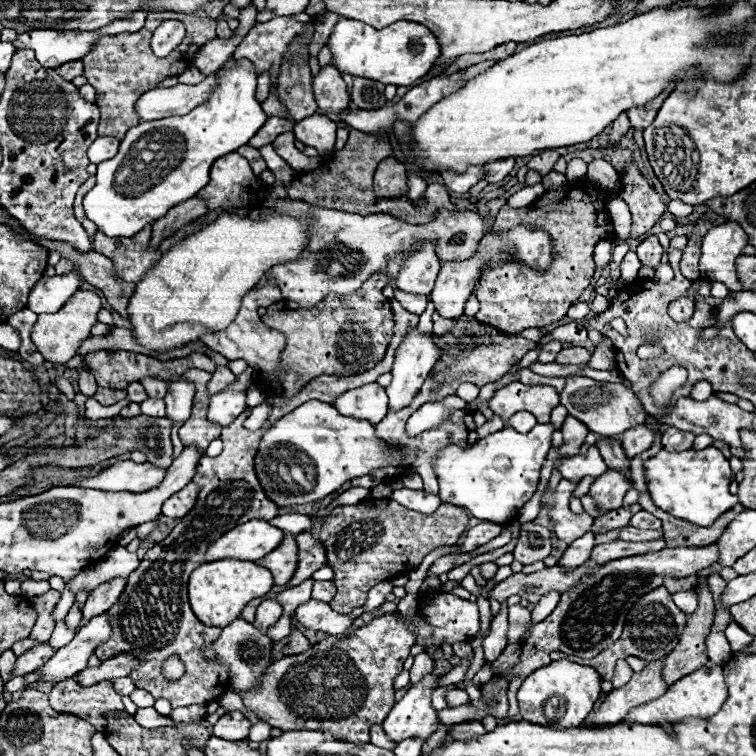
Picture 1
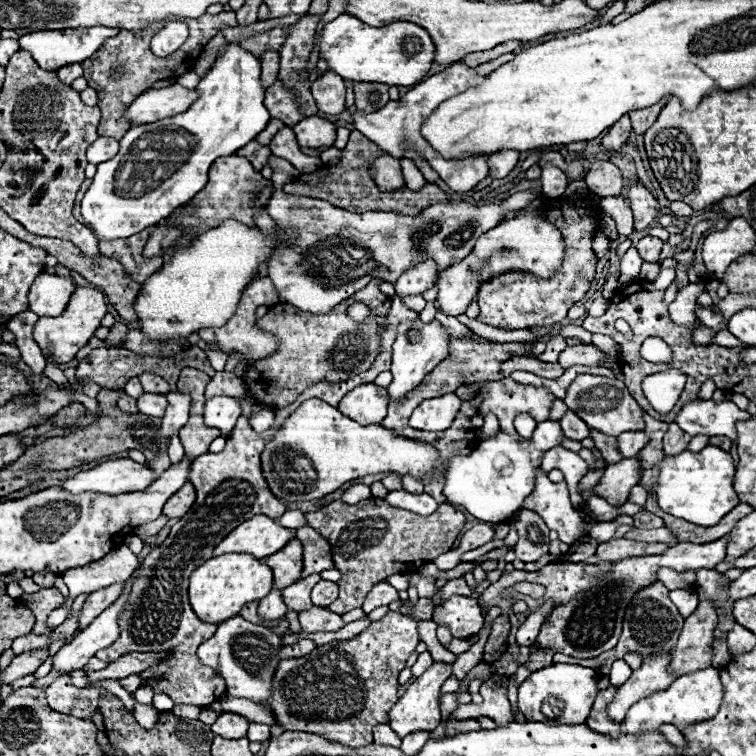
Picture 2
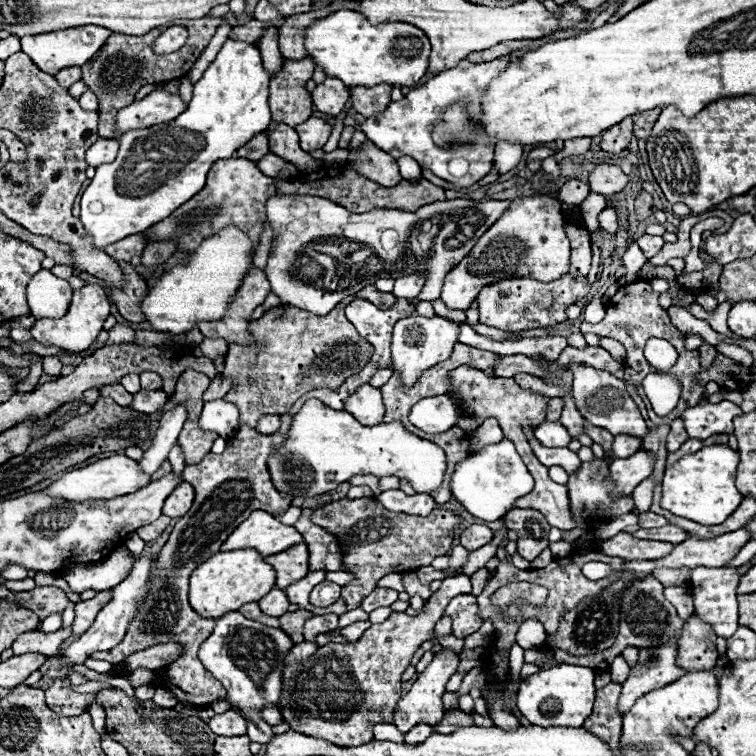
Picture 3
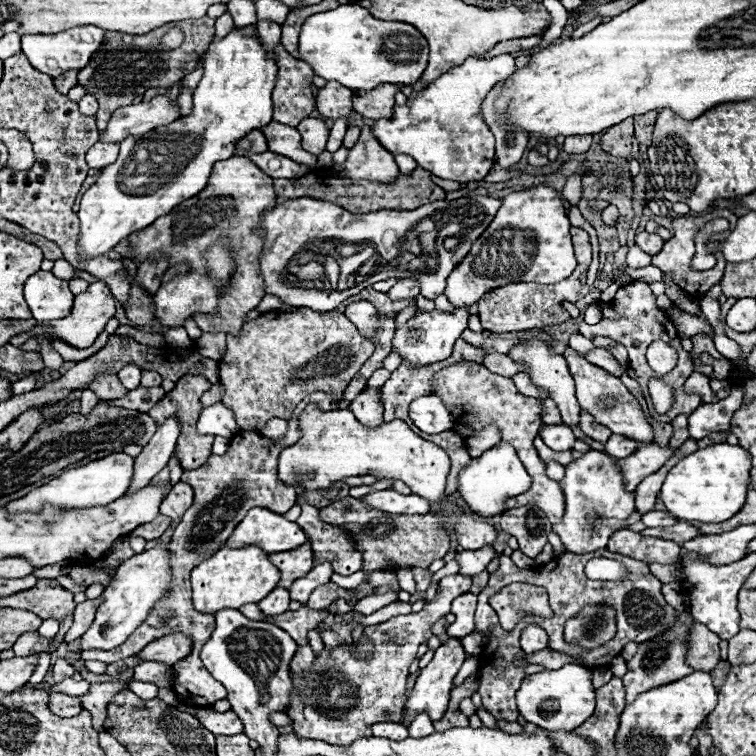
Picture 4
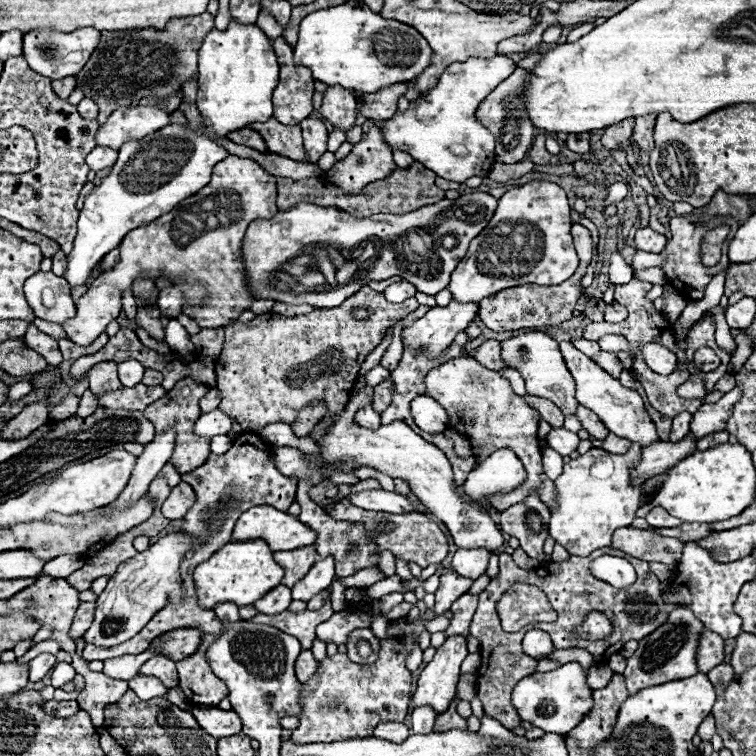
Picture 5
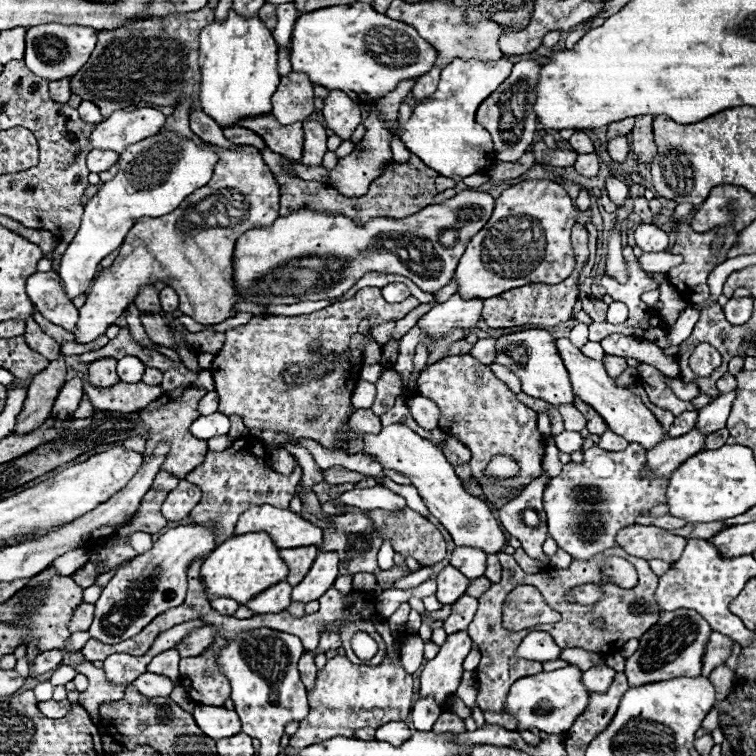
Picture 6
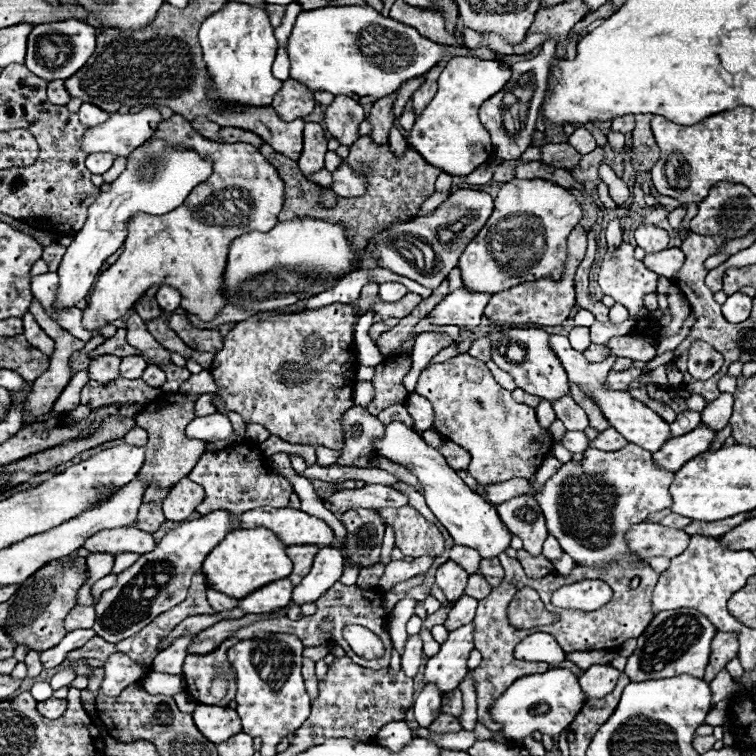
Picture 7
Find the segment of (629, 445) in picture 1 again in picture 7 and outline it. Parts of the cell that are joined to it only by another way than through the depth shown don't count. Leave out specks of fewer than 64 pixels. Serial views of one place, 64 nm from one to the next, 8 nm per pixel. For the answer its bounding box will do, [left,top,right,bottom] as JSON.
[589,428,626,452]

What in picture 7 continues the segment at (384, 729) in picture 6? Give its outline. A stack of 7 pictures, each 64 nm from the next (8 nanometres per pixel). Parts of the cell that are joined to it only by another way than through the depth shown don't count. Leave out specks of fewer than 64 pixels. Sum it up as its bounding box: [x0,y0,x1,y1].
[376,722,412,750]

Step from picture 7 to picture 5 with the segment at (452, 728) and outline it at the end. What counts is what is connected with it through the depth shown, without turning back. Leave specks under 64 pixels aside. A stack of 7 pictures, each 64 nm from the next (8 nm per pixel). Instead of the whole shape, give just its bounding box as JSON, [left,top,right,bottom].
[434,698,466,730]

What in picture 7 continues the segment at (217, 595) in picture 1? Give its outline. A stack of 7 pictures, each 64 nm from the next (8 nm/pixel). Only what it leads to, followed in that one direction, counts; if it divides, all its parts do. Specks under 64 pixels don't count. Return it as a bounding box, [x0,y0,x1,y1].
[202,528,292,598]

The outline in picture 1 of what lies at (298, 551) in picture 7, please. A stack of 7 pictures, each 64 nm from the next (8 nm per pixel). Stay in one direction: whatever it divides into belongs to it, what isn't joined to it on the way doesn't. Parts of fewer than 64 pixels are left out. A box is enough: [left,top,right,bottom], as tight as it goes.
[260,534,298,586]

